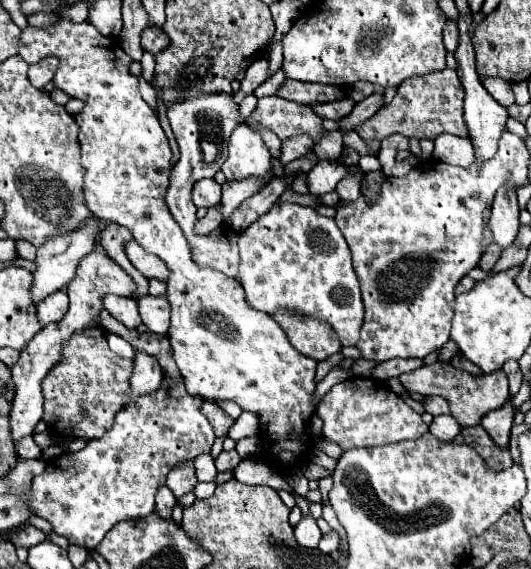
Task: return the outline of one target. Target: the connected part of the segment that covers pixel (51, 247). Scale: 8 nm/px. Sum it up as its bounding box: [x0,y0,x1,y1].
[33,219,103,301]

